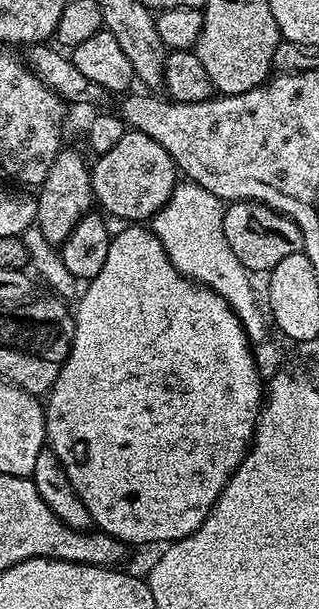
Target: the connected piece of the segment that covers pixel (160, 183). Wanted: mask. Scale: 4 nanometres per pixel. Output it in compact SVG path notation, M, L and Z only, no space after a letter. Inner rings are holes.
M127 130L113 150L95 161L90 165L94 199L104 213L112 212L110 215L116 220L150 221L169 202L177 183L177 169L165 146L134 130Z

